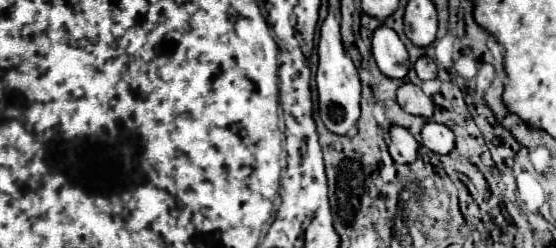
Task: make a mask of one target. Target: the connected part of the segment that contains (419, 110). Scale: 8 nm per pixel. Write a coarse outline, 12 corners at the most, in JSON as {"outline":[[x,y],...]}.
{"outline":[[410,82],[398,88],[396,100],[408,114],[430,118],[432,98]]}

